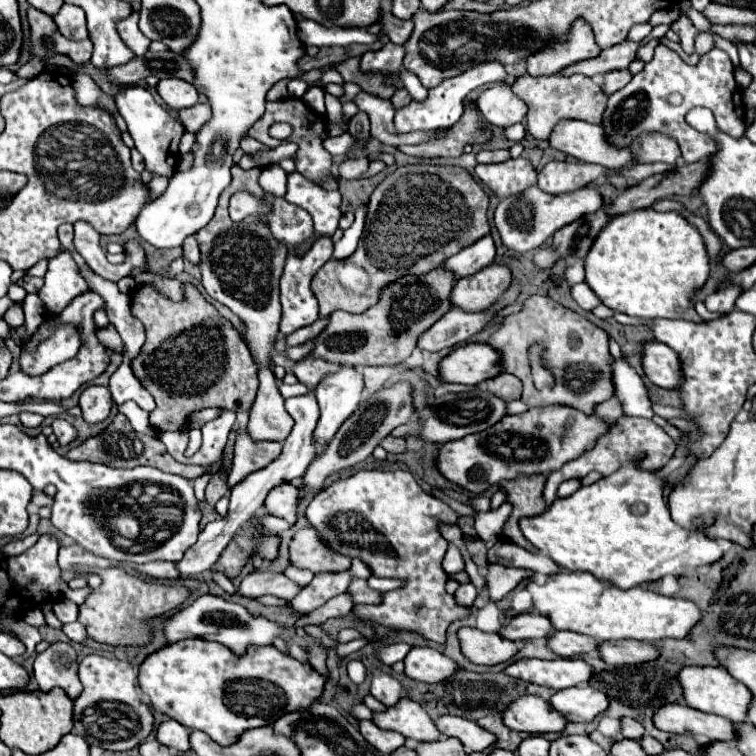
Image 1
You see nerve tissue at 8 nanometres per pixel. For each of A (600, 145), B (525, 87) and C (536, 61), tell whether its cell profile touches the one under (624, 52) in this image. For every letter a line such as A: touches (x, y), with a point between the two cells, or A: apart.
A: apart
B: touches (574, 74)
C: touches (580, 60)

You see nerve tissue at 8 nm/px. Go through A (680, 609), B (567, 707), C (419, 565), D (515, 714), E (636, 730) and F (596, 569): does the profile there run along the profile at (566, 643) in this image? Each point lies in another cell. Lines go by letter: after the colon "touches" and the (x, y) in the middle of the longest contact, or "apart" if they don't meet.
A: touches (578, 633)
B: apart
C: apart
D: apart
E: apart
F: apart

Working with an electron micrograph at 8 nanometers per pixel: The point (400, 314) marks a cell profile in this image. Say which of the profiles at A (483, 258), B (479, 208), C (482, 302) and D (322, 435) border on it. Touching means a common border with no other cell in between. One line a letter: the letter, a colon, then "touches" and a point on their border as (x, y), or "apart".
A: touches (449, 272)
B: touches (382, 292)
C: touches (449, 294)
D: touches (350, 366)

